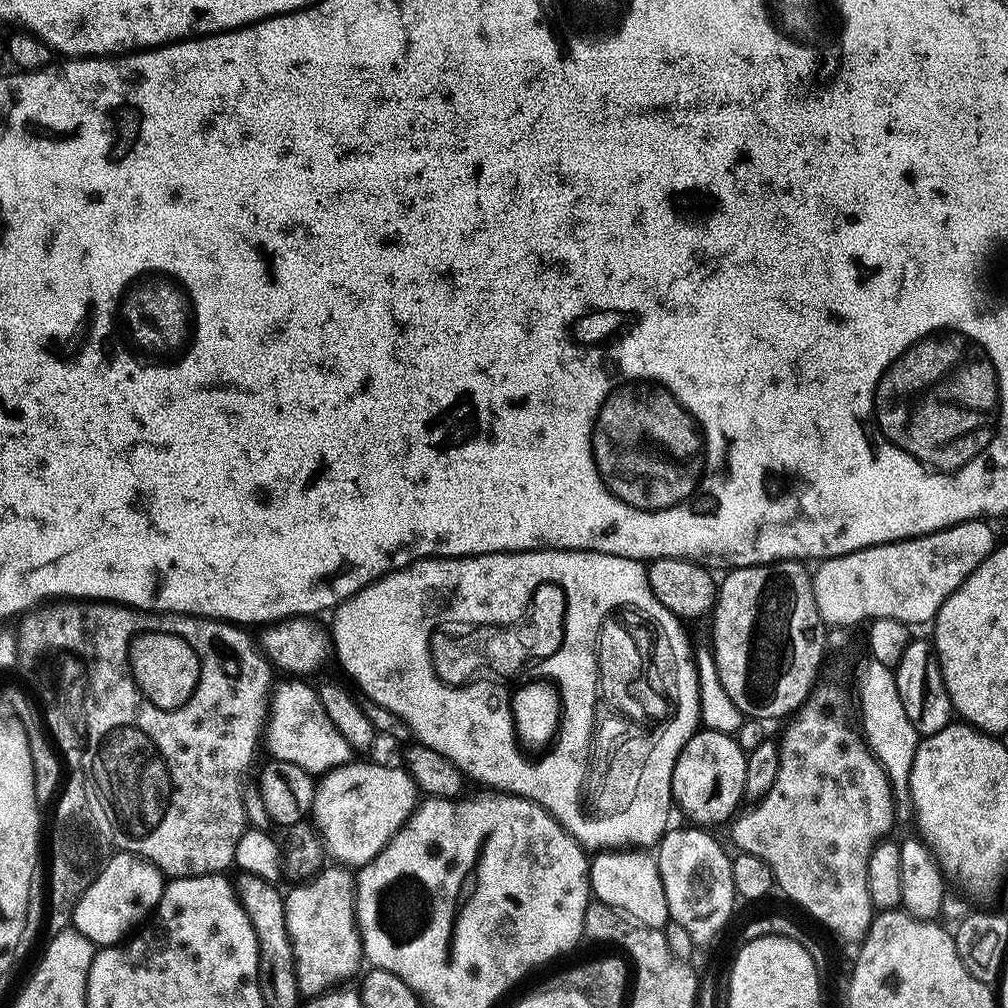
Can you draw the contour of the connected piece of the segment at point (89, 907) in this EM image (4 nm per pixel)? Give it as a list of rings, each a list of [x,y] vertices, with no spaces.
[[[127,850],[115,852],[103,861],[102,867],[93,876],[90,886],[72,912],[72,924],[76,931],[96,946],[115,946],[121,943],[137,927],[135,924],[160,903],[160,895],[166,883],[165,873],[151,860]]]

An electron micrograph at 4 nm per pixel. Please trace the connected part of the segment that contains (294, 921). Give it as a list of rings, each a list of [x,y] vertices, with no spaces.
[[[329,866],[321,867],[320,871],[316,873],[315,876],[311,877],[307,882],[297,883],[295,886],[292,886],[292,889],[289,892],[286,892],[284,896],[284,917],[286,918],[286,930],[290,934],[290,942],[320,942],[320,936],[340,936],[342,932],[346,934],[346,918],[354,911],[354,876],[350,871],[347,872],[347,867],[336,866],[340,868],[328,868]]]

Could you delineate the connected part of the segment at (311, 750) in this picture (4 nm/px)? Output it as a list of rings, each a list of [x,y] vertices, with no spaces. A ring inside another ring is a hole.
[[[284,680],[273,690],[272,696],[270,692],[270,703],[266,708],[266,736],[267,732],[271,755],[277,760],[291,760],[294,766],[309,774],[335,767],[349,759],[348,743],[342,734],[338,734],[334,722],[330,722],[319,691],[300,680]]]

